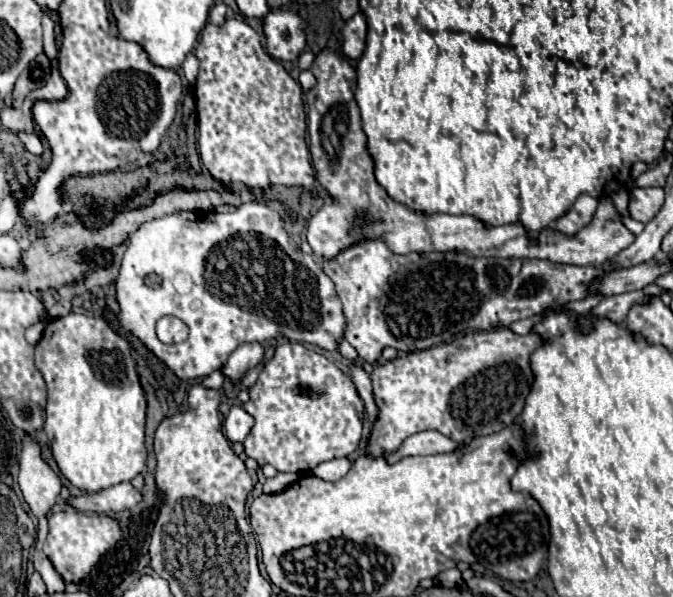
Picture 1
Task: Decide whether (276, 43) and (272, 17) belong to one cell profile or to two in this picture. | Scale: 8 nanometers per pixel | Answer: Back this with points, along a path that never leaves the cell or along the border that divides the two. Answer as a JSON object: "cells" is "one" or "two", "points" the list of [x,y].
{"cells":"one","points":[[272,32]]}

